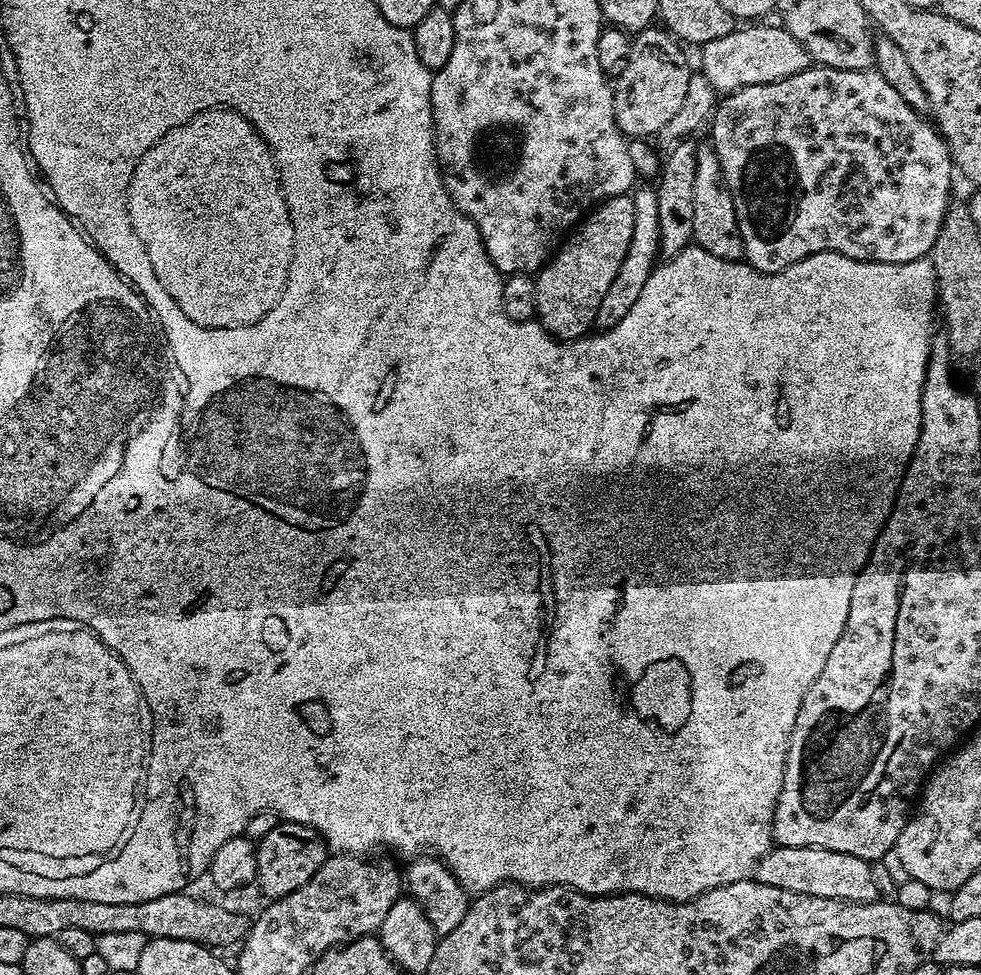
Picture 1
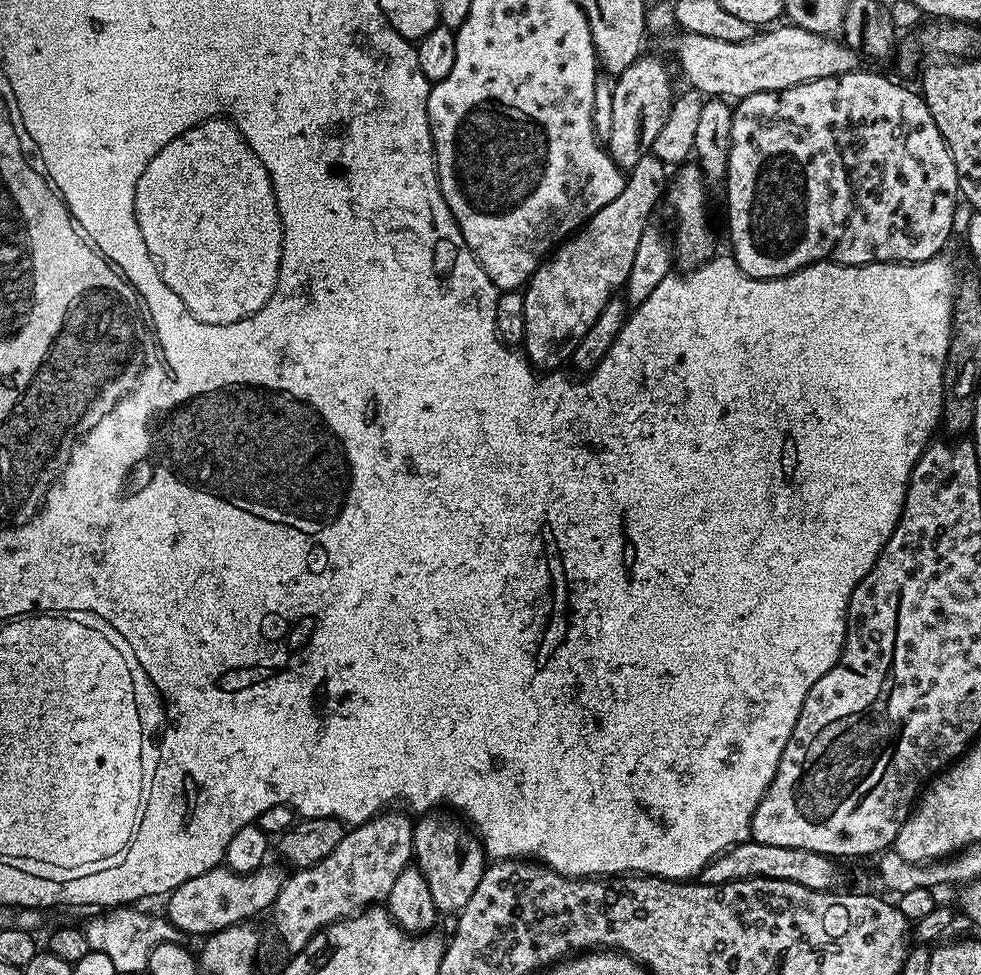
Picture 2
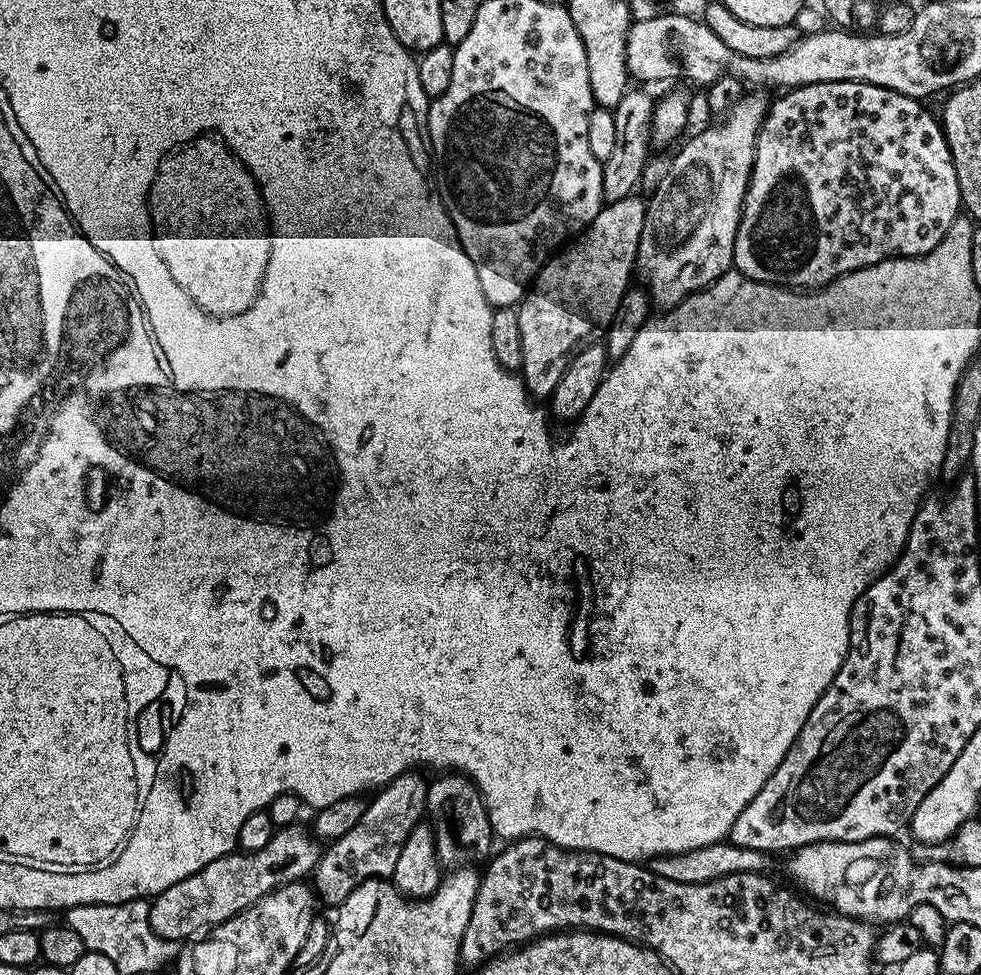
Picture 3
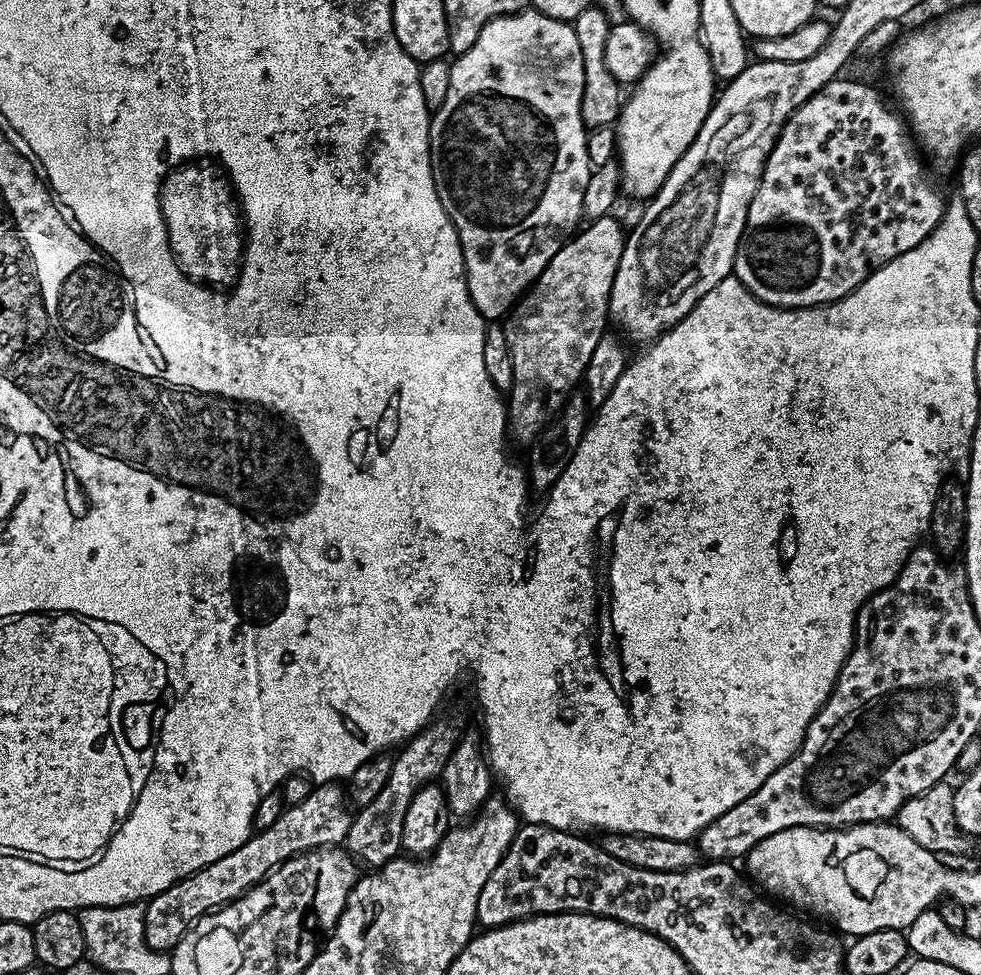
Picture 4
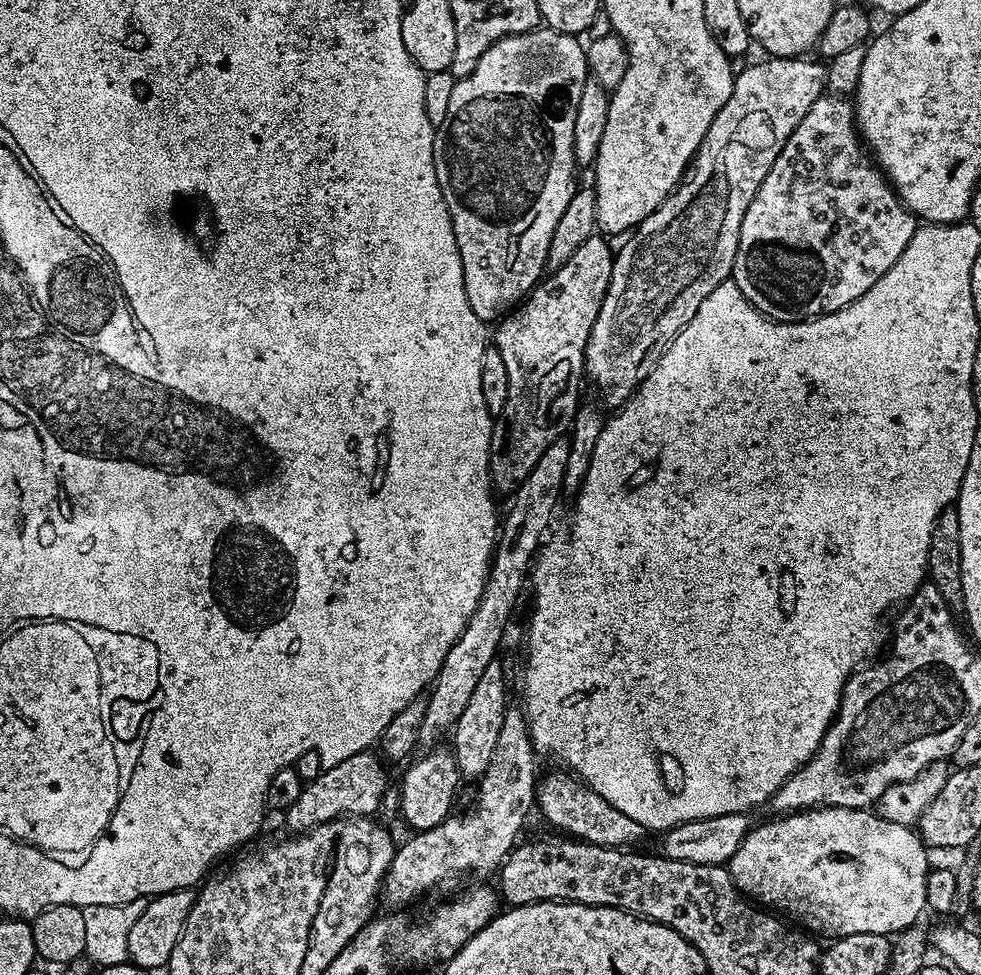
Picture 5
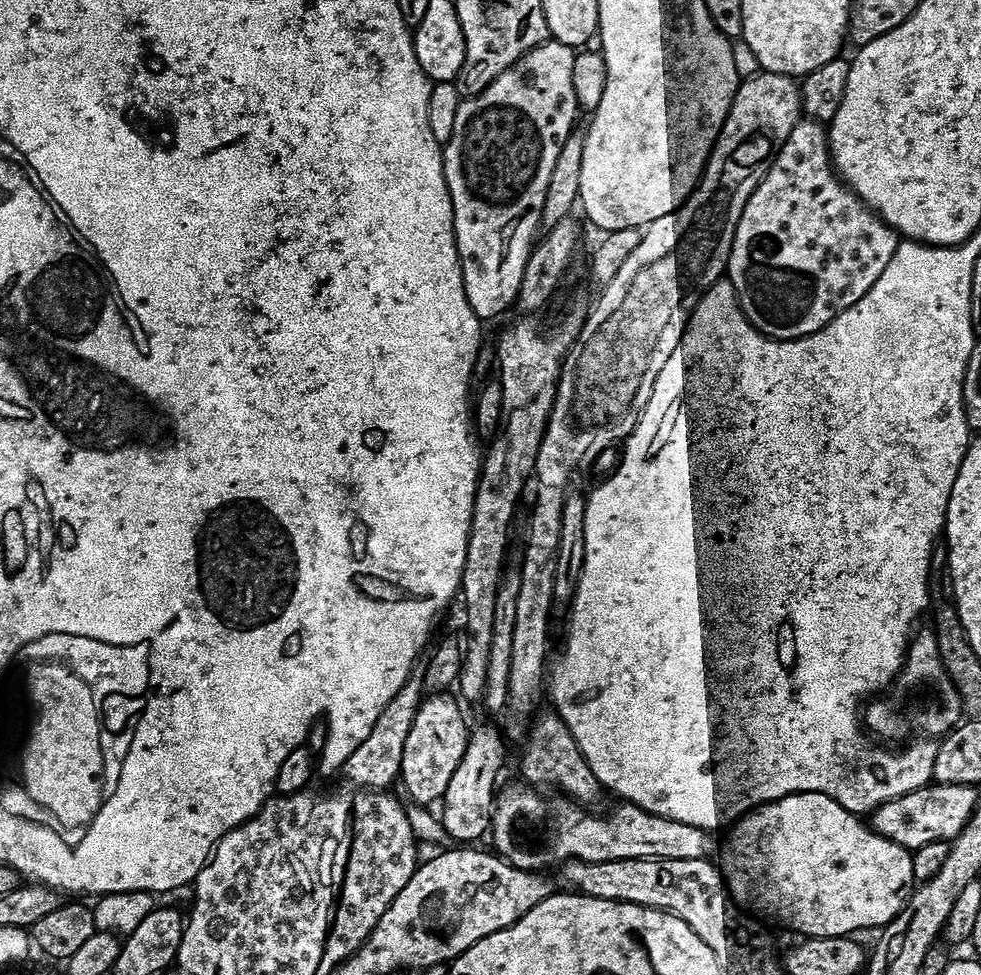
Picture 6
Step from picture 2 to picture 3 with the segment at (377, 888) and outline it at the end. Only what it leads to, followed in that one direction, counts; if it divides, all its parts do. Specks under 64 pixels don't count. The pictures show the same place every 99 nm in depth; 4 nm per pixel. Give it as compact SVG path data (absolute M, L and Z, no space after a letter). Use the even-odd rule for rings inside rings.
M420 770L403 772L384 785L368 800L365 813L354 828L323 849L314 873L314 892L319 899L321 896L329 906L335 906L362 882L391 877L398 854L402 854L402 845L406 843L406 834L426 816L424 803L429 781L423 775Z

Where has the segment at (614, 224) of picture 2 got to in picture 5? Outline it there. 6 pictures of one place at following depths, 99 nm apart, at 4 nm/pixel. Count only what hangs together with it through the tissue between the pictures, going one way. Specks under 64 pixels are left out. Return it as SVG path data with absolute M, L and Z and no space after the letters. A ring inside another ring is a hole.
M600 234L582 242L566 266L545 275L527 299L495 325L494 346L502 354L502 362L506 362L510 382L506 406L502 406L492 426L488 455L488 473L497 493L515 492L542 458L542 450L571 429L582 400L580 380L585 379L586 342L612 277L614 248L607 242Z

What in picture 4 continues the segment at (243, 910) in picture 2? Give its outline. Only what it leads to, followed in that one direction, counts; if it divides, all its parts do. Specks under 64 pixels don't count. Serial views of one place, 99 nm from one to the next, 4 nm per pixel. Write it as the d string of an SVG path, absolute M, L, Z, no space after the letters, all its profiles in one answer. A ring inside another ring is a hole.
M339 783L313 787L302 802L285 807L274 826L259 829L249 836L241 848L234 850L234 854L218 858L218 862L182 878L174 886L162 890L162 894L147 901L144 909L146 942L158 954L167 953L207 912L215 912L223 904L237 900L243 892L265 880L279 864L304 852L311 852L313 848L343 845L348 839L352 817L353 813L346 803L345 789Z

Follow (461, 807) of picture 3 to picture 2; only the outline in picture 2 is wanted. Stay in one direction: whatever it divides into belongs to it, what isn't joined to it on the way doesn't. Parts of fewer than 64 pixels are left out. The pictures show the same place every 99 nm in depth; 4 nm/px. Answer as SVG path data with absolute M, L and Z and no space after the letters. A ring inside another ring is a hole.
M424 814L412 826L412 854L415 867L420 869L430 886L437 913L458 914L470 902L486 867L483 843L475 831L459 815Z

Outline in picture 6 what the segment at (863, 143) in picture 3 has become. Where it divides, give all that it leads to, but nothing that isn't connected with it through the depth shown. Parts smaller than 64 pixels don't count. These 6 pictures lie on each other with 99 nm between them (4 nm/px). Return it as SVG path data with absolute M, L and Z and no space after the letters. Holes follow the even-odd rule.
M801 118L790 138L776 151L768 173L750 194L738 218L726 276L736 291L740 311L763 336L793 340L822 330L839 312L854 306L858 298L878 282L878 274L882 274L886 262L894 258L897 243L897 232L867 208L836 175L832 155L828 153L825 125L811 118Z

